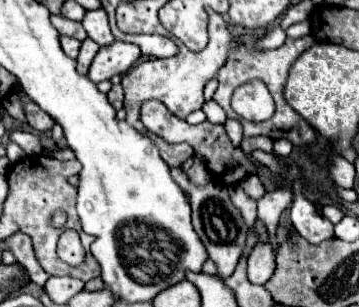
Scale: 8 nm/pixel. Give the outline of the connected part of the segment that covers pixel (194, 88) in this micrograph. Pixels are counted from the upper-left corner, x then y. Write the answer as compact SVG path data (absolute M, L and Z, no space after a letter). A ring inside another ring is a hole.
M222 16L218 19L209 19L209 42L201 52L191 52L185 46L179 46L179 54L173 58L163 60L151 60L141 62L129 70L127 76L123 76L123 90L125 90L125 110L127 110L127 122L135 128L145 132L143 122L139 120L139 108L145 100L157 98L161 100L173 114L179 118L185 118L193 110L199 110L203 106L203 88L205 84L219 72L219 68L225 64L229 44L233 42L233 36L227 30L227 24Z

